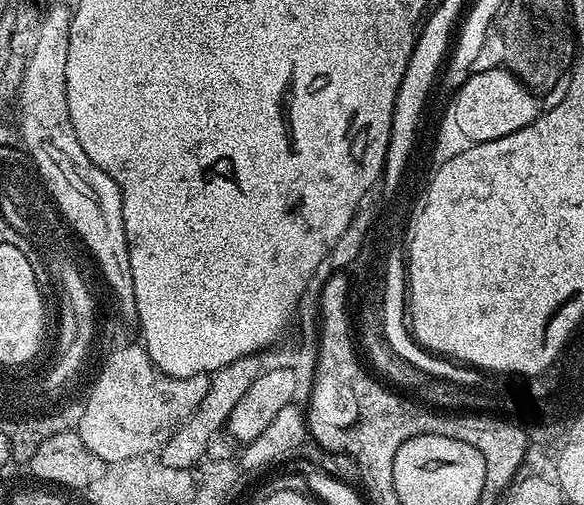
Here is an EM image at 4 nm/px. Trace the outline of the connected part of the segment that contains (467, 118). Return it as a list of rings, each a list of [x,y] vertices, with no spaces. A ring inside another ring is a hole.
[[[494,67],[473,73],[464,83],[465,91],[454,94],[451,105],[457,111],[457,122],[454,130],[460,132],[466,142],[492,141],[521,127],[528,126],[536,120],[541,106],[538,105],[536,97],[513,75],[512,70],[505,67]]]

